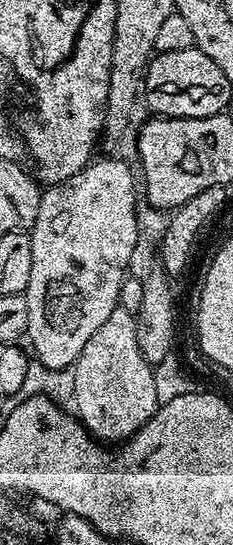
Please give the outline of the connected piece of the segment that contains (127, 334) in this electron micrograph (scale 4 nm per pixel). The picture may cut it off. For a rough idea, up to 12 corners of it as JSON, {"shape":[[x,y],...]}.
{"shape":[[115,308],[75,359],[74,411],[126,442],[159,408],[136,313]]}

